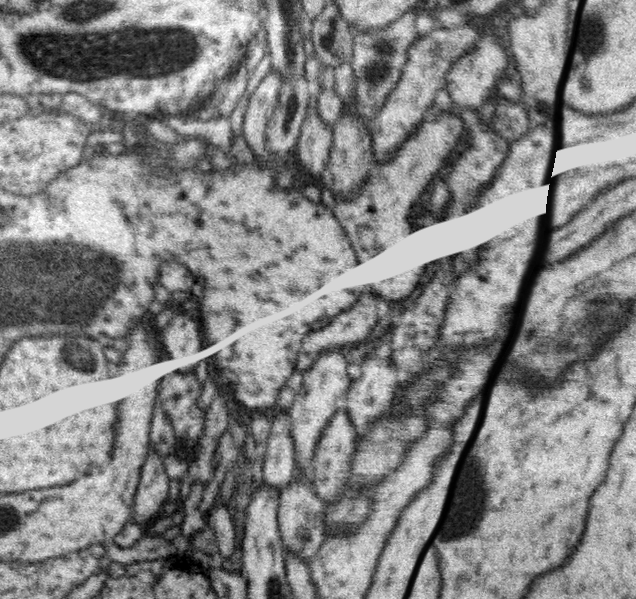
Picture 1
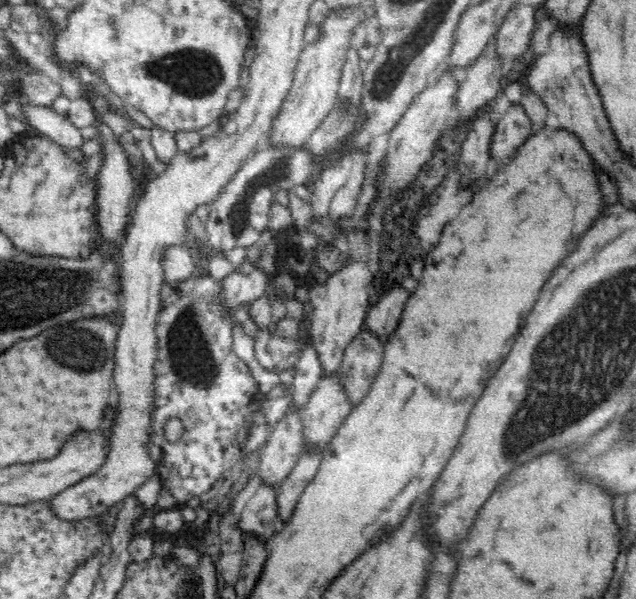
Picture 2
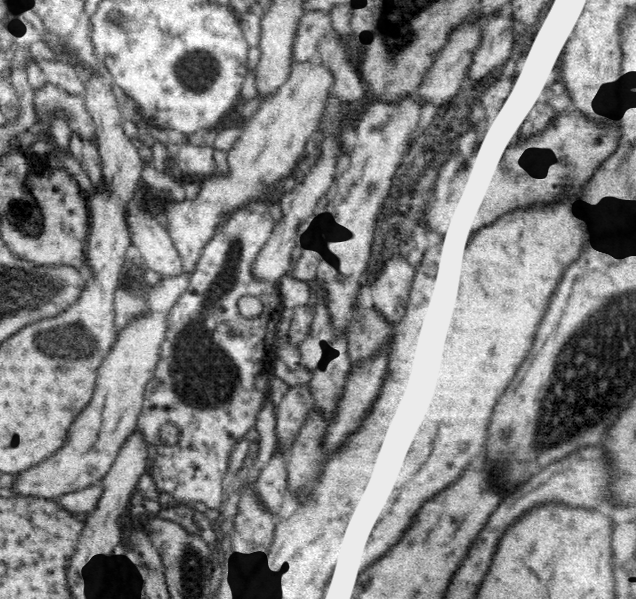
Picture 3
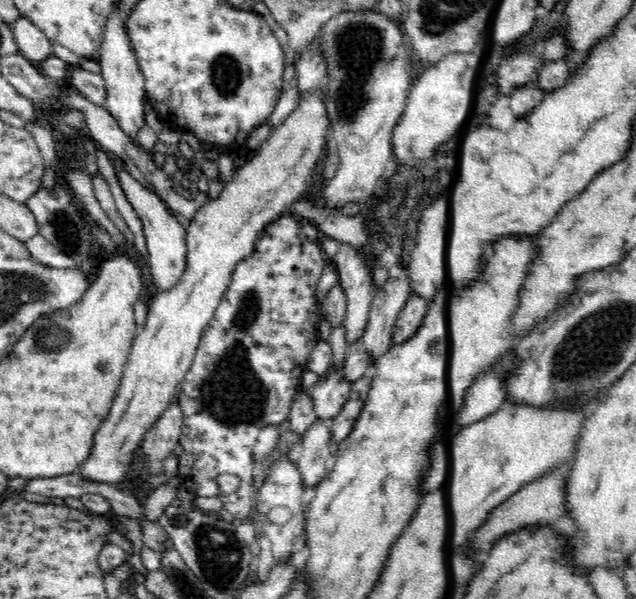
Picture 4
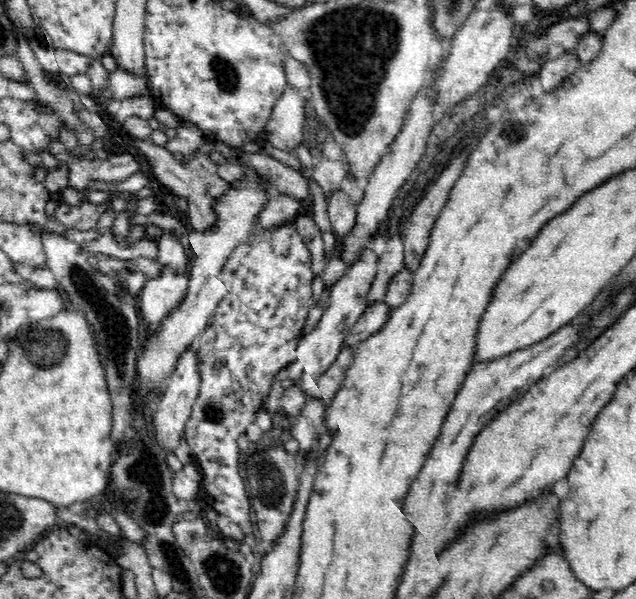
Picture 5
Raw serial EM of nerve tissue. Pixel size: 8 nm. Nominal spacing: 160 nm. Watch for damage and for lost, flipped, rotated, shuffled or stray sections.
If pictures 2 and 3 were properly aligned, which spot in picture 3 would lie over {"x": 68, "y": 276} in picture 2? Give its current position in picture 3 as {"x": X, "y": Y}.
{"x": 59, "y": 272}

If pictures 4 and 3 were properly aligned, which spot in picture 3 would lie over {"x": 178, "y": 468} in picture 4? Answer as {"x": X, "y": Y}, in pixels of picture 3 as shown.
{"x": 161, "y": 466}

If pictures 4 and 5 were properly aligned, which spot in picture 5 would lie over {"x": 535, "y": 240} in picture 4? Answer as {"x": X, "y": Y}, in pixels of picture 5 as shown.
{"x": 540, "y": 228}

